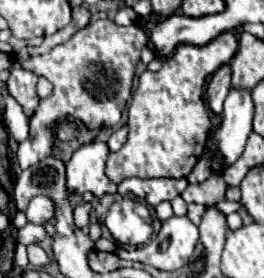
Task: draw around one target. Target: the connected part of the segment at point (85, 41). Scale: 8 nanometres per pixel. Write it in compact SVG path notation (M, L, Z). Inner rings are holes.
M99 19L89 23L85 29L77 31L65 45L55 47L51 53L41 57L31 57L21 63L29 67L35 75L43 75L53 83L53 95L43 99L30 118L29 137L19 144L19 166L27 169L53 154L53 127L62 118L73 116L89 125L89 129L113 127L121 121L121 111L131 97L135 67L141 59L141 49L147 45L147 35L141 27L129 25L121 27L109 19Z

